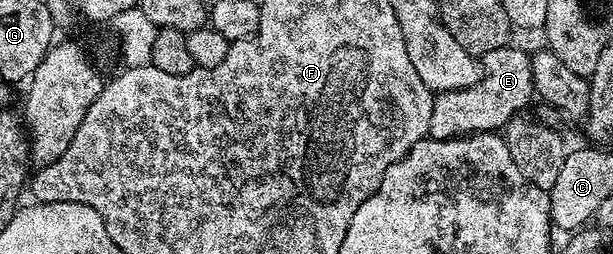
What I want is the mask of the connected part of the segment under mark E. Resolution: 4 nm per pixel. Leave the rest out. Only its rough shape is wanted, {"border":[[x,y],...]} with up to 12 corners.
{"border":[[531,55],[483,56],[483,78],[435,95],[427,132],[499,131],[535,95]]}

